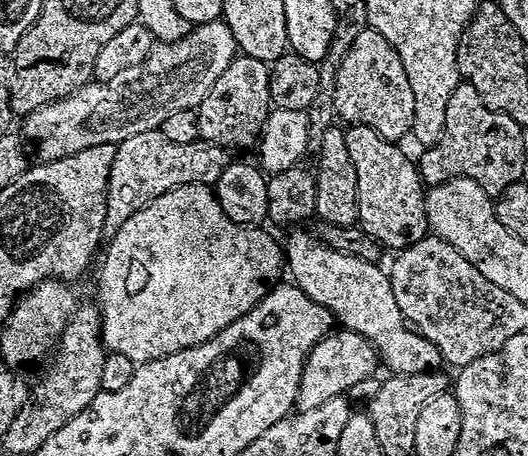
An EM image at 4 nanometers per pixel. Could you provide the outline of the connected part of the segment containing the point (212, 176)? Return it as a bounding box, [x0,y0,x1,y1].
[105,129,230,228]

